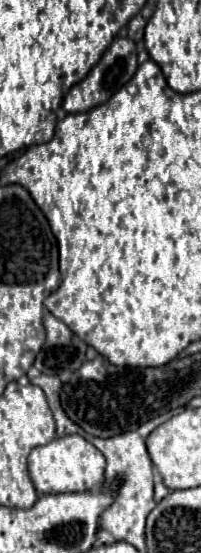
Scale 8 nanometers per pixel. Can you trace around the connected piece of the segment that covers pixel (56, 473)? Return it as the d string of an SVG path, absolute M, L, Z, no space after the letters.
M80 435L58 437L42 447L36 447L28 457L30 479L38 493L74 493L94 489L104 479L104 455Z

